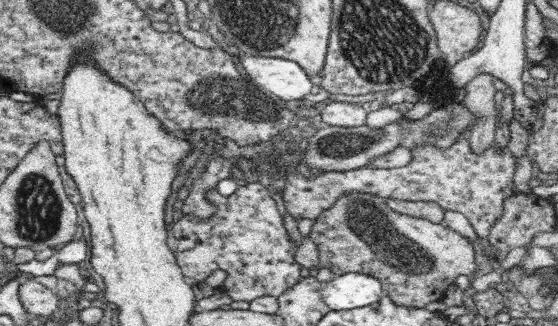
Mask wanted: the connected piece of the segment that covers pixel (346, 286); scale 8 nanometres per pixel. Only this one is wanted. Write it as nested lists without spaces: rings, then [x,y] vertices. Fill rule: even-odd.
[[[347,273],[323,284],[322,299],[330,310],[351,310],[381,300],[382,284],[368,274]]]

